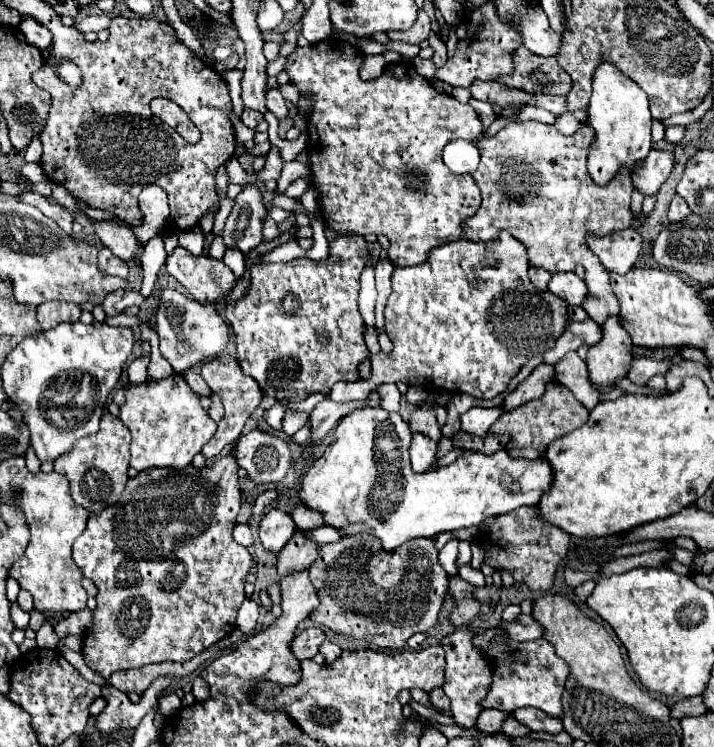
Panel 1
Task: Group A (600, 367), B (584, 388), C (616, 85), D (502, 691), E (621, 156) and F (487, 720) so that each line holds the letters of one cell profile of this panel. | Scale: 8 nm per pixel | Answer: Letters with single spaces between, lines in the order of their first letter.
A
B
C E
D
F

